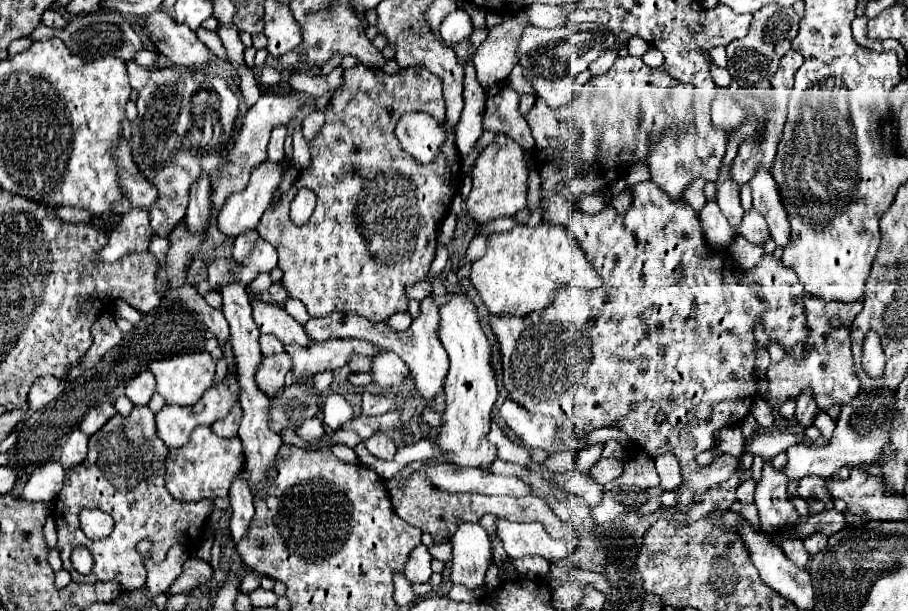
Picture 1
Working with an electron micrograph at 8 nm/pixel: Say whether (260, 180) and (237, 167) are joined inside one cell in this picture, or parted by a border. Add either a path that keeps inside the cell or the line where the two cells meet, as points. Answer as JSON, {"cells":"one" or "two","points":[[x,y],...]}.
{"cells":"two","points":[[216,220],[226,200],[238,192],[243,192],[247,188],[252,172],[259,168],[260,164],[263,164],[267,159]]}

